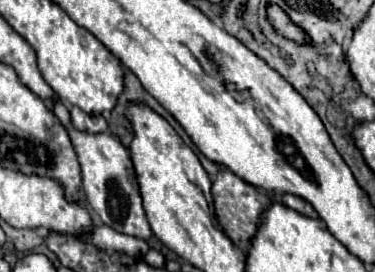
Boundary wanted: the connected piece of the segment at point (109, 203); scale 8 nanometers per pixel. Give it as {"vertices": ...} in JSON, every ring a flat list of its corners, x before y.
{"vertices":[[57,101,55,105,49,103,49,109,59,117,59,121,69,129,71,141,75,145,77,151,77,159,81,163,81,173,83,173,83,189,87,195,87,203,91,205,91,209,101,217,101,221,107,227,113,227,119,233,125,235,133,235,137,239,151,239,153,231,147,223,145,217,145,209,143,209,143,199,139,193,139,185,137,185,137,173,131,161,129,151,121,145,121,141,109,133,77,133,71,127,69,121,69,111,63,107,61,101]]}

